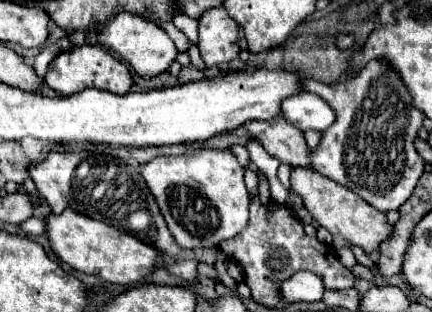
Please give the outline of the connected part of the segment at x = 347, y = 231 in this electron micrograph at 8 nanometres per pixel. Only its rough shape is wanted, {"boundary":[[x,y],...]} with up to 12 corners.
{"boundary":[[313,169],[291,189],[333,247],[367,255],[393,235],[385,213]]}

